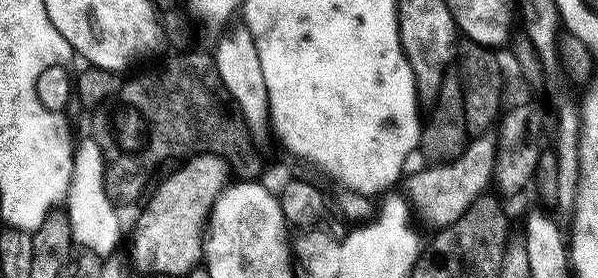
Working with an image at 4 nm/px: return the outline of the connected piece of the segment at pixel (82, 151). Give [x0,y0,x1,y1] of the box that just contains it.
[67,137,121,258]

